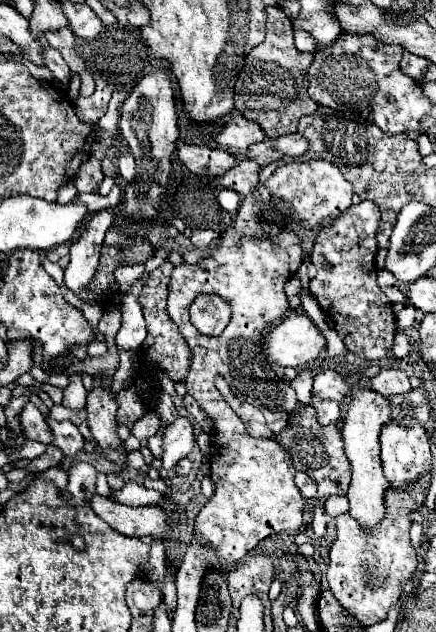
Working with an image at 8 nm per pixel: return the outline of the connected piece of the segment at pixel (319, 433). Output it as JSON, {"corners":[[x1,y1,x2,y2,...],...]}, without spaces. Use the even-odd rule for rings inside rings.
{"corners":[[311,404,299,406,299,410,289,418,283,432,273,436,275,442,281,442,281,446,289,452,295,470,309,474,317,486,319,486,319,498,327,498,331,494,345,494,351,478,351,466,343,450,343,438,341,438,341,420,333,422,329,426,321,426,317,420,317,412]]}

